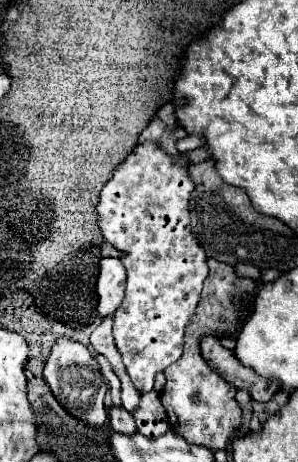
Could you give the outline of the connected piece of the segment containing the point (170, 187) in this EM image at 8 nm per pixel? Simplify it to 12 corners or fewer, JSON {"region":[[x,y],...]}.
{"region":[[139,143],[101,189],[133,385],[181,357],[209,275],[189,155]]}

